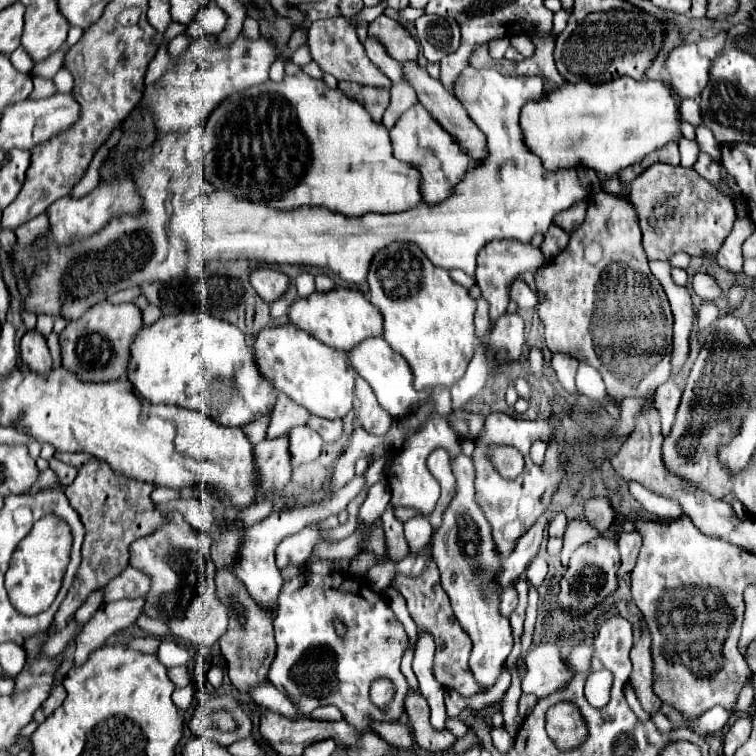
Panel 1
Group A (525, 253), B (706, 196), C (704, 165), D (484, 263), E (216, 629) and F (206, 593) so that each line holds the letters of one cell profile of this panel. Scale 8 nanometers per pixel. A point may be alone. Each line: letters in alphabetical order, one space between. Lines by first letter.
A D
B
C
E F

